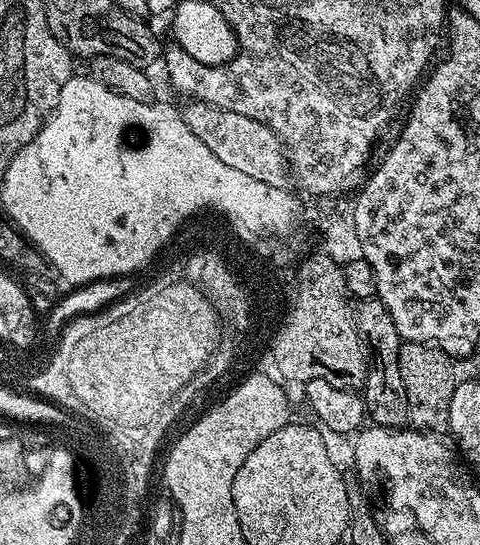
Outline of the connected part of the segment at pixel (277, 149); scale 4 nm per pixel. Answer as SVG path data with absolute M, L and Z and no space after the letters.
M191 100L186 106L181 106L180 112L184 123L188 123L188 131L192 131L192 135L196 135L196 139L200 139L200 143L220 159L220 163L232 167L232 171L240 171L277 189L286 189L291 184L292 170L286 147L264 123L219 105L209 105L206 101Z

